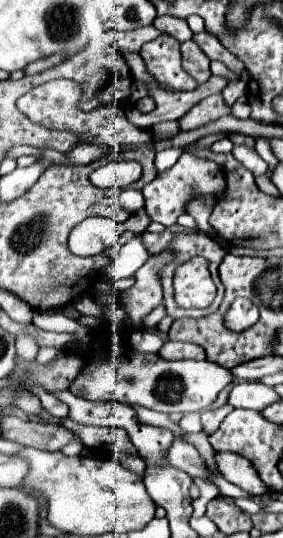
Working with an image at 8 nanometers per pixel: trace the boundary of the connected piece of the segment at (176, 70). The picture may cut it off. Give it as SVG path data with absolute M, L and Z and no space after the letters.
M159 35L157 39L145 43L139 55L145 61L147 73L159 83L169 85L179 91L193 91L197 81L181 67L181 43L169 35Z

